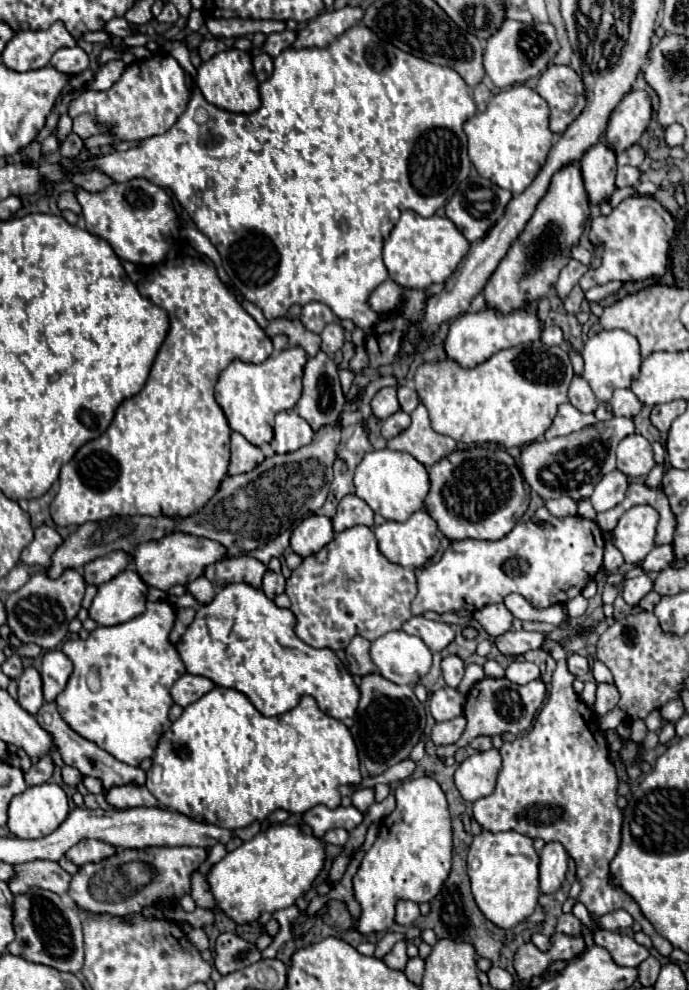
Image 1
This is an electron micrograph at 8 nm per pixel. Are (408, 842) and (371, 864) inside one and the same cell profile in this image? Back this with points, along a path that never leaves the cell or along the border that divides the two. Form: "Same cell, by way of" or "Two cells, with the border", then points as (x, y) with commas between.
Same cell, by way of (392, 860)

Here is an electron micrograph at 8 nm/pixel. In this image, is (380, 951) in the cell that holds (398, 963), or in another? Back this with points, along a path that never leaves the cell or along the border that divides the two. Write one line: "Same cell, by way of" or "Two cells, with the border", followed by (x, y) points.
Two cells, with the border (383, 959), (391, 951), (391, 948), (398, 941), (405, 939)

